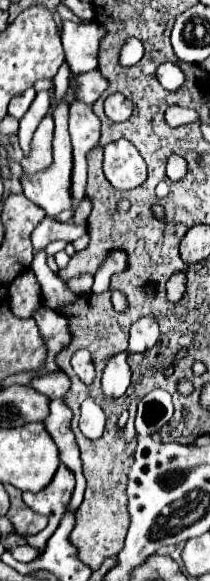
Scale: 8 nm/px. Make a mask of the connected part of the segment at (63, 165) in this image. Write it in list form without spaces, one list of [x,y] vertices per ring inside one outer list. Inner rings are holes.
[[[63,63],[63,67],[59,69],[59,73],[53,79],[55,83],[55,109],[53,109],[53,119],[55,119],[55,137],[53,137],[53,151],[55,151],[55,161],[49,169],[41,171],[41,173],[33,173],[33,175],[21,175],[21,185],[23,185],[23,193],[27,199],[31,199],[35,205],[43,207],[47,211],[49,217],[59,215],[61,211],[69,209],[71,203],[71,195],[69,195],[69,175],[71,175],[71,167],[73,167],[73,157],[71,157],[71,139],[69,139],[69,131],[67,131],[67,103],[65,103],[65,93],[69,89],[69,67],[67,63]]]

